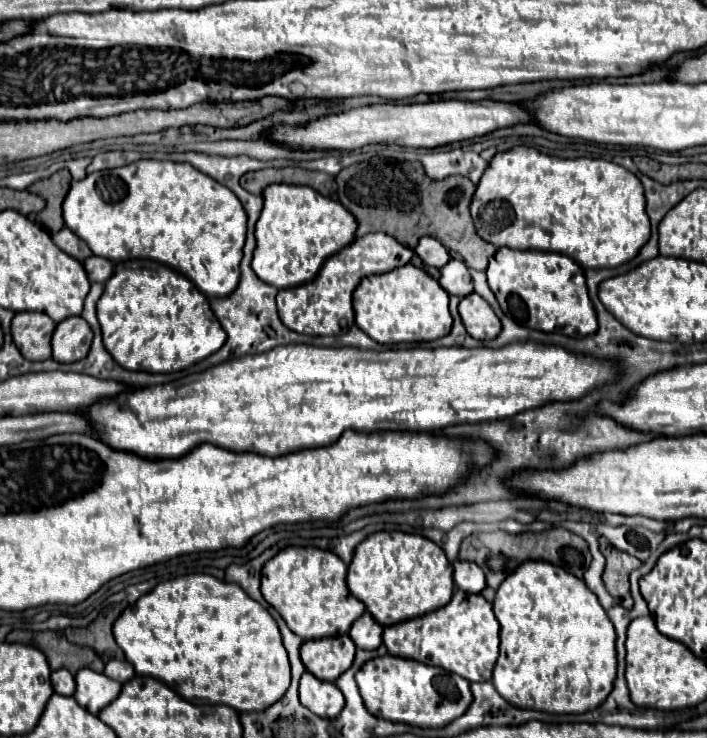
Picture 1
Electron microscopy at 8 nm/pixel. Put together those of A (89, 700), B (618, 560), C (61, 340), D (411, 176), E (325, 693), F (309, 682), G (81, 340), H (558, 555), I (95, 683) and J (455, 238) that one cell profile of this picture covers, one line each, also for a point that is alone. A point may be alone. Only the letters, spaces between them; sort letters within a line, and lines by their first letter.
A I
B
C G
D J
E F
H

